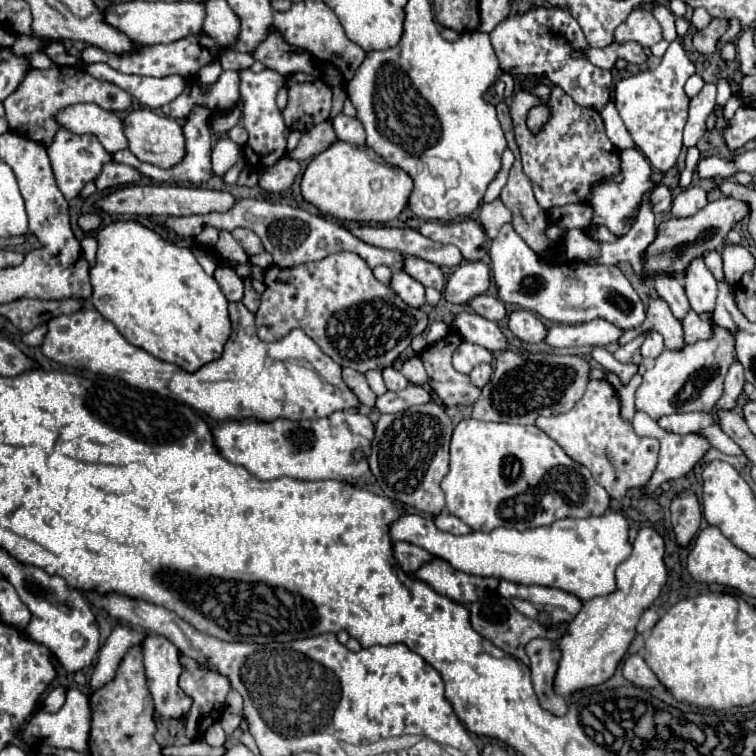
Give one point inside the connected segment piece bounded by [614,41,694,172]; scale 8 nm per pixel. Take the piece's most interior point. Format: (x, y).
(654, 107)

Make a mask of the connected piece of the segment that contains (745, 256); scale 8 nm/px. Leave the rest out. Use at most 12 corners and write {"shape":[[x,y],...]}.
{"shape":[[724,246],[724,282],[740,282],[754,256],[744,246]]}

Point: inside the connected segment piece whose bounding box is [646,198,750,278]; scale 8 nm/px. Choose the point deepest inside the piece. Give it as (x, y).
(679, 240)

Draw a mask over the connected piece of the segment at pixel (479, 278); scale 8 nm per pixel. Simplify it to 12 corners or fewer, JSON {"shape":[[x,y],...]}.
{"shape":[[486,262],[460,264],[444,298],[468,304],[486,294],[492,272]]}

